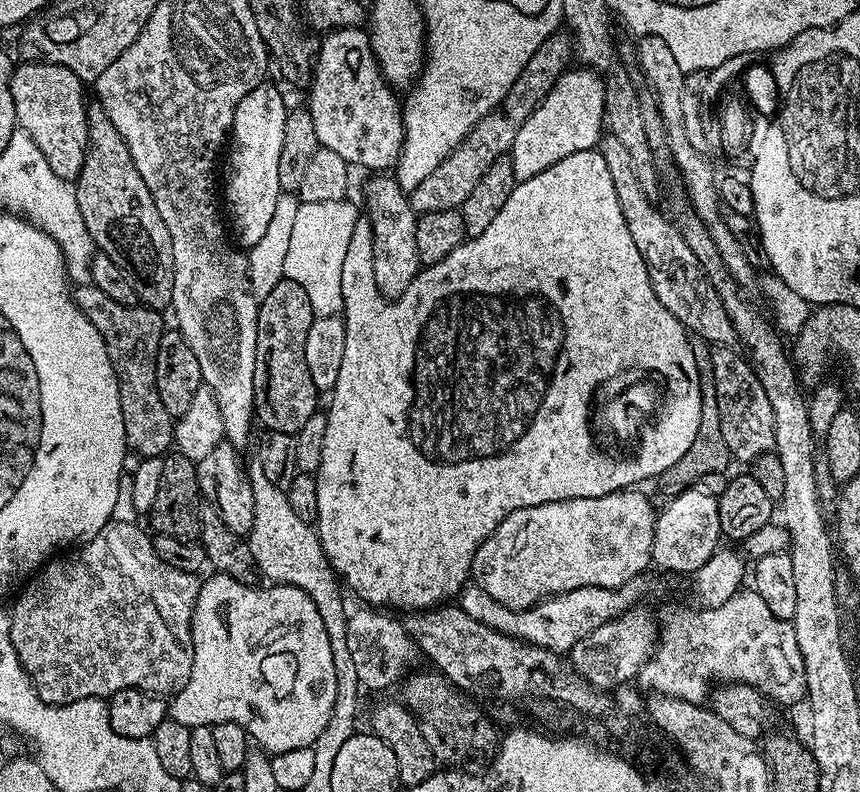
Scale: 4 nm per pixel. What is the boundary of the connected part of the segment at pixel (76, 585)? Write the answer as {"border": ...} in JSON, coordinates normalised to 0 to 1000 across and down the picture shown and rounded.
{"border":[[[130,657],[123,664],[119,664],[119,669],[114,669],[114,674],[109,674],[109,679],[105,679],[87,694],[57,706],[22,744],[23,754],[19,759],[16,759],[17,756],[13,759],[15,763],[14,768],[12,766],[12,806],[16,811],[16,821],[30,846],[30,851],[42,867],[42,874],[53,889],[85,889],[98,881],[124,881],[137,871],[148,869],[159,869],[166,874],[174,874],[178,879],[195,881],[209,874],[212,866],[216,866],[223,840],[223,809],[221,807],[223,766],[228,764],[235,732],[229,723],[202,720],[202,715],[193,715],[193,710],[188,710],[188,705],[184,705],[184,699],[179,694],[177,677],[172,672],[167,673],[160,663],[162,660],[158,659],[148,662]]]}

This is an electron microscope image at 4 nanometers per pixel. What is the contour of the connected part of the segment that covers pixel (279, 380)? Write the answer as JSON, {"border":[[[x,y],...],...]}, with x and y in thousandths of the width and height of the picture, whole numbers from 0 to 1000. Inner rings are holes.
{"border":[[[328,352],[314,371],[301,380],[298,390],[298,441],[295,442],[295,503],[293,514],[303,542],[343,551],[360,525],[370,520],[370,496],[360,477],[360,462],[356,462],[356,422],[365,403],[360,375],[347,356]]]}

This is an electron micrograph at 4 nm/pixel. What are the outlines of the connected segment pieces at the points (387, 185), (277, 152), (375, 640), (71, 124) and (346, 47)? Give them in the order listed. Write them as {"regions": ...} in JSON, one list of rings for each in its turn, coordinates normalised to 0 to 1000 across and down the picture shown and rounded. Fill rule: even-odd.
{"regions":[[[[437,220],[423,237],[423,263],[426,277],[433,287],[433,309],[435,311],[435,356],[445,374],[459,376],[466,374],[481,356],[490,341],[484,304],[484,279],[486,270],[479,264],[476,244],[469,242],[458,225]]],[[[305,104],[295,114],[291,114],[291,119],[286,119],[286,124],[281,124],[281,129],[277,129],[277,134],[272,139],[272,154],[270,155],[270,164],[267,168],[267,192],[270,187],[270,198],[266,199],[265,207],[270,213],[265,217],[265,239],[259,239],[258,253],[263,259],[263,268],[270,271],[270,283],[267,278],[267,288],[272,294],[274,292],[273,302],[277,304],[278,312],[284,316],[290,316],[295,309],[303,304],[305,299],[309,297],[309,290],[313,288],[314,275],[317,274],[319,260],[322,259],[323,250],[327,245],[326,231],[323,230],[323,199],[328,199],[328,174],[330,173],[330,165],[333,164],[333,149],[337,140],[337,131],[330,128],[330,121],[320,111],[319,107],[312,106],[313,104]]],[[[419,765],[415,773],[405,773],[405,789],[402,790],[402,812],[407,814],[407,832],[412,835],[416,856],[420,865],[427,869],[451,869],[455,864],[464,865],[466,860],[476,852],[477,846],[485,842],[484,832],[490,832],[491,824],[479,807],[474,803],[474,797],[470,793],[464,782],[455,783],[451,778],[445,778],[445,771],[433,765]]],[[[33,76],[14,87],[12,119],[16,124],[19,155],[35,169],[40,184],[49,189],[58,215],[67,225],[87,229],[93,221],[102,188],[102,133],[98,126],[99,102],[77,88],[77,83],[56,81],[52,76]]],[[[422,34],[417,35],[394,35],[391,40],[383,40],[376,47],[377,51],[370,56],[370,64],[363,87],[363,104],[357,107],[356,117],[358,116],[358,128],[356,135],[360,149],[365,149],[365,169],[370,169],[370,183],[379,189],[388,189],[388,194],[394,194],[406,210],[414,207],[419,212],[437,212],[433,215],[451,215],[459,208],[460,203],[465,201],[465,191],[470,183],[470,144],[467,140],[466,128],[460,128],[462,117],[458,115],[455,106],[448,101],[445,93],[442,91],[442,85],[437,77],[437,71],[433,67],[433,52],[429,42]]]]}

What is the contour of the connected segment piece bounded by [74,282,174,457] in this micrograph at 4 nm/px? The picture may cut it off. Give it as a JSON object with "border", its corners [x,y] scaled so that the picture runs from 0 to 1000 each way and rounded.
{"border":[[[94,359],[87,365],[86,378],[91,391],[105,402],[109,417],[119,422],[126,438],[133,472],[140,484],[142,508],[142,533],[145,543],[145,562],[164,577],[190,577],[202,561],[202,528],[188,513],[181,486],[181,458],[184,457],[184,432],[193,417],[193,409],[180,389],[138,384],[119,371],[110,359]]]}

